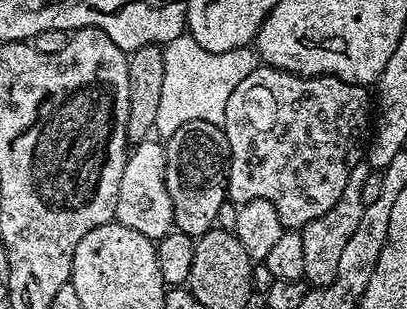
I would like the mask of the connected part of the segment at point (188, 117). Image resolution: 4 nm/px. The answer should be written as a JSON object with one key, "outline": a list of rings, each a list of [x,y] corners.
{"outline":[[[184,32],[176,40],[165,43],[164,46],[164,89],[160,95],[160,108],[156,108],[156,124],[154,130],[162,133],[163,139],[170,138],[176,128],[193,122],[207,122],[221,126],[224,120],[224,108],[228,108],[228,96],[236,89],[240,80],[245,80],[260,64],[260,59],[250,46],[241,46],[232,52],[208,52],[195,45],[189,33]]]}

